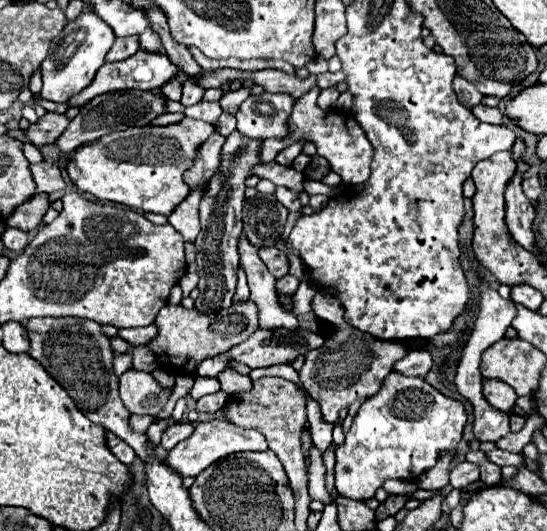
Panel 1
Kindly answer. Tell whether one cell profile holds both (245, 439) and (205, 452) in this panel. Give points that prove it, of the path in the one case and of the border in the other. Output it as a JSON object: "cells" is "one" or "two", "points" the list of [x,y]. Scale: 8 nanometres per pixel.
{"cells":"one","points":[[225,448]]}

